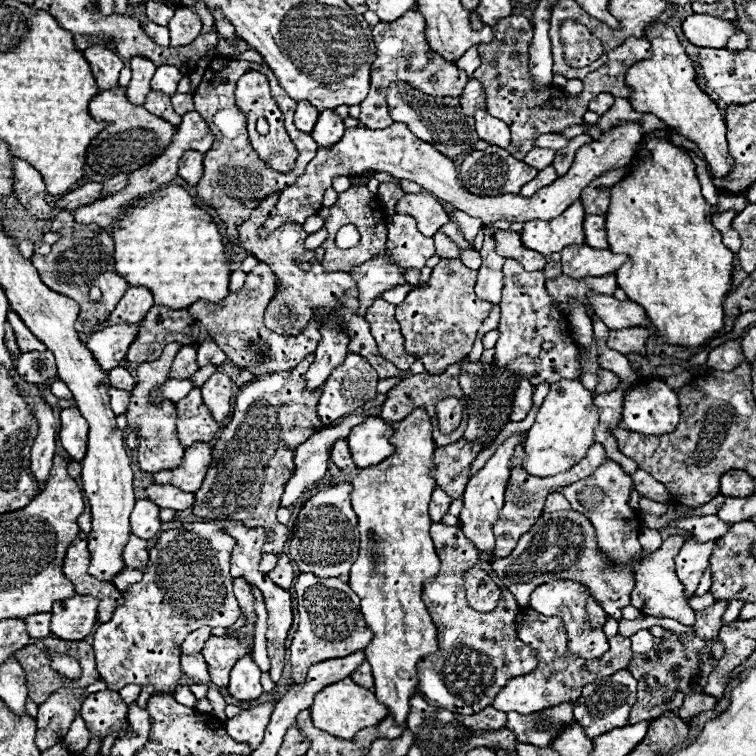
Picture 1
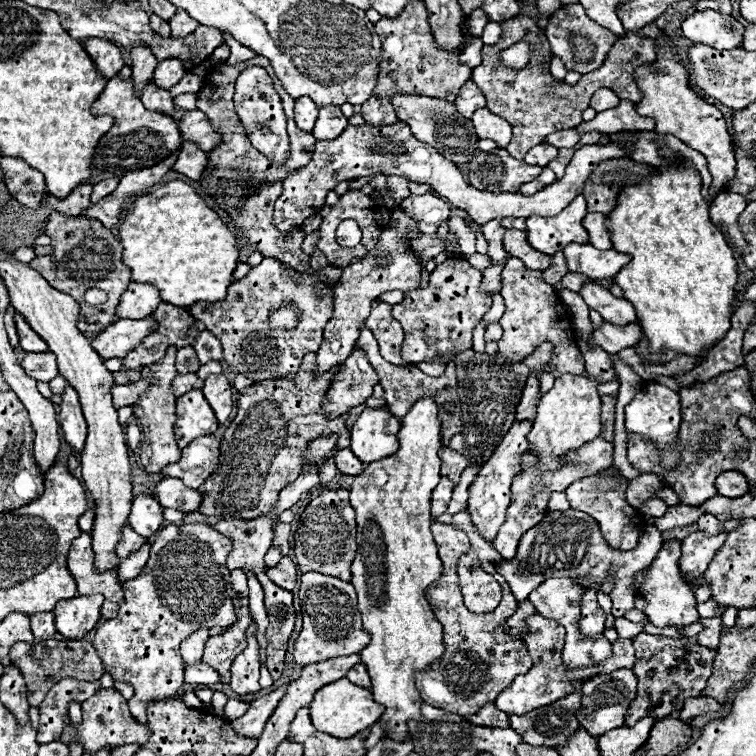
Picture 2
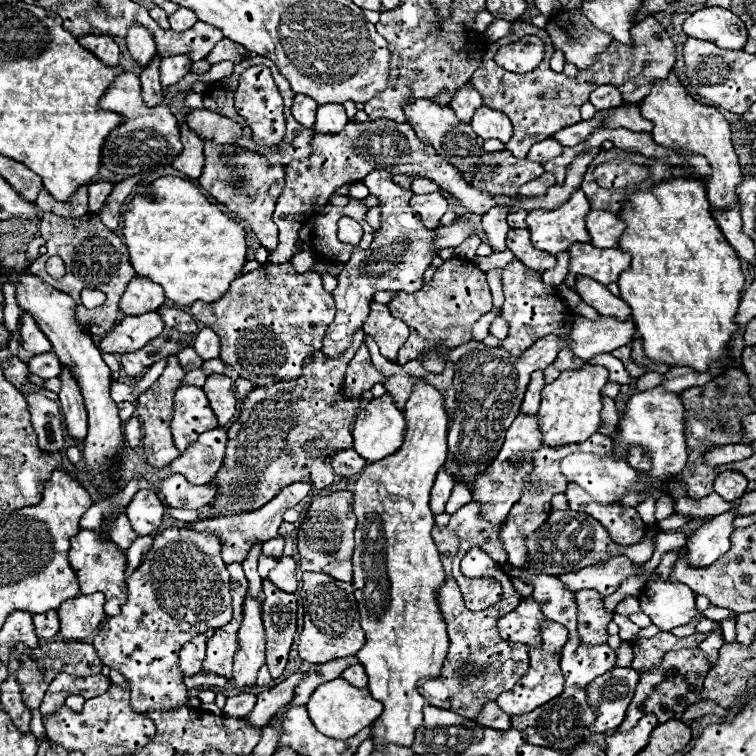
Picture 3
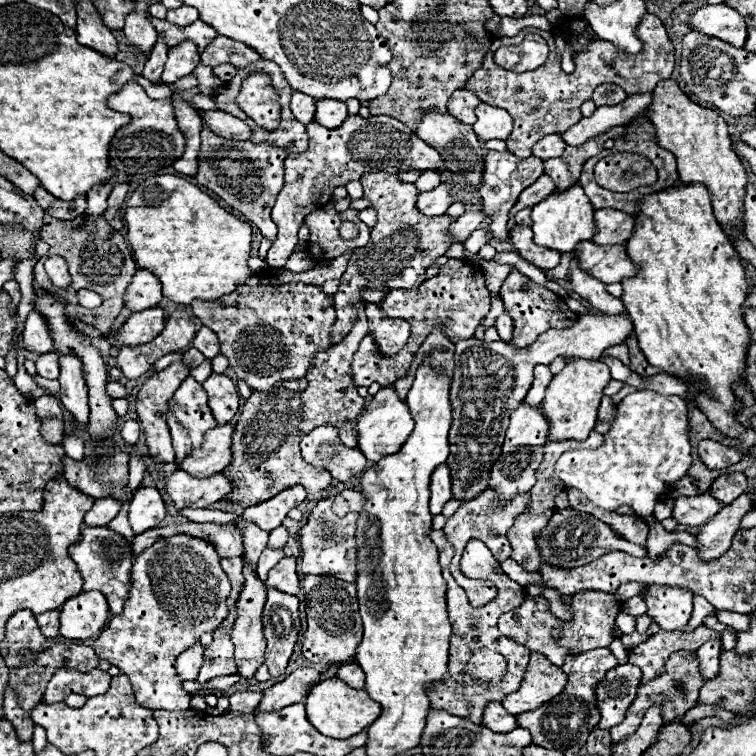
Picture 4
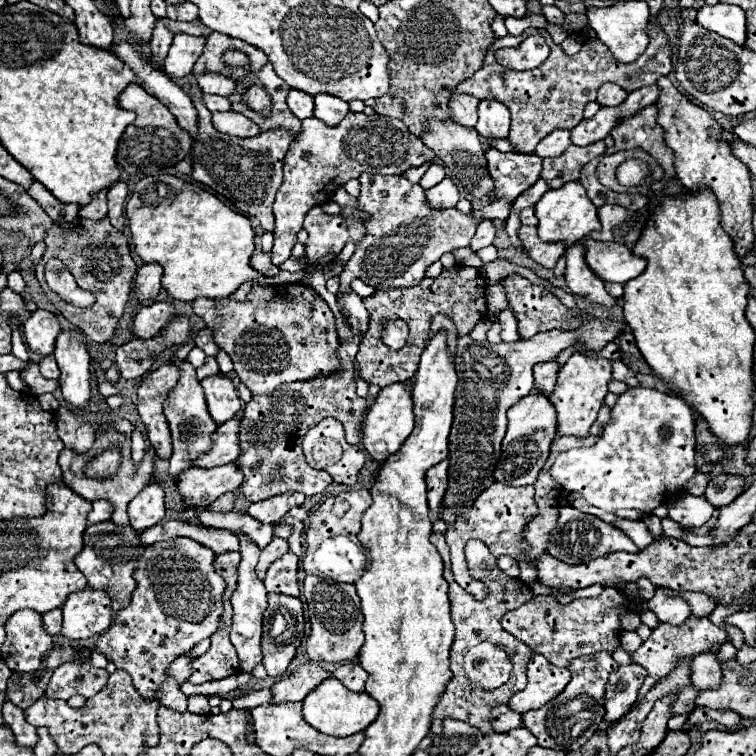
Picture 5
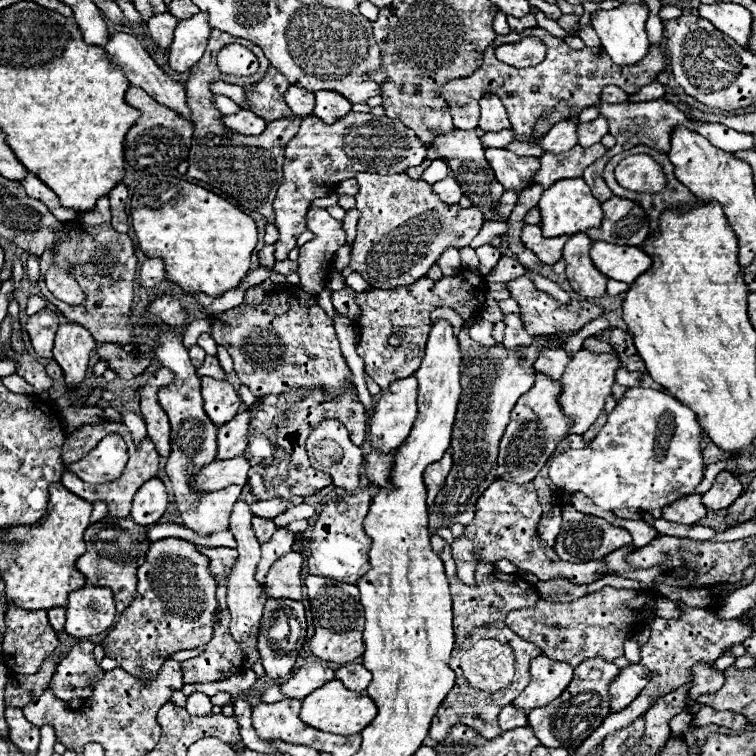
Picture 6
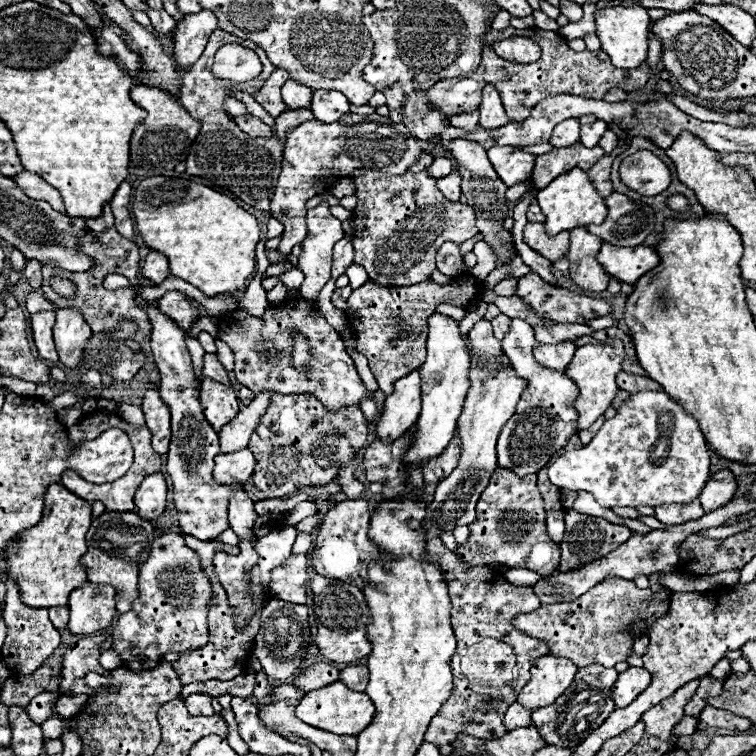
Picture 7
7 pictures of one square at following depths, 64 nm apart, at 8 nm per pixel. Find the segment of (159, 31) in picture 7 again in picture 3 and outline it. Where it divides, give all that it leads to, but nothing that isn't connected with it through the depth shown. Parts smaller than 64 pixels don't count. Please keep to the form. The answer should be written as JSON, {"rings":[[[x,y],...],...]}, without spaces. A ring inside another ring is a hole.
{"rings":[[[156,56],[152,60],[152,64],[140,74],[140,82],[142,82],[142,98],[144,104],[150,108],[156,108],[160,104],[164,104],[164,94],[162,94],[162,84],[158,80],[158,70],[160,68],[160,56]]]}

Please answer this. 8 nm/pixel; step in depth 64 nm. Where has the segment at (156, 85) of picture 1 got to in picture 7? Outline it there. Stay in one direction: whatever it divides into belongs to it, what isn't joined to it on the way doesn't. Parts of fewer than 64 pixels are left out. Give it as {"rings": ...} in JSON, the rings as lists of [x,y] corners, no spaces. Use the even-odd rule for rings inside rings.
{"rings":[[[202,10],[198,14],[188,14],[180,20],[174,32],[174,60],[176,68],[186,70],[198,60],[208,44],[208,36],[216,30],[216,16]]]}

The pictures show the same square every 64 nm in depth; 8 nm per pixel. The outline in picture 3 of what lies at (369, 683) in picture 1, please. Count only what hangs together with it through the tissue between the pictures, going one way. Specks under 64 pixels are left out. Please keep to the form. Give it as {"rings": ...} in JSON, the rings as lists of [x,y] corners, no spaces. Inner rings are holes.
{"rings":[[[354,664],[352,668],[346,668],[346,670],[342,672],[342,678],[348,680],[348,682],[350,682],[352,686],[356,686],[356,688],[366,688],[366,686],[368,686],[368,676],[366,676],[362,664]]]}

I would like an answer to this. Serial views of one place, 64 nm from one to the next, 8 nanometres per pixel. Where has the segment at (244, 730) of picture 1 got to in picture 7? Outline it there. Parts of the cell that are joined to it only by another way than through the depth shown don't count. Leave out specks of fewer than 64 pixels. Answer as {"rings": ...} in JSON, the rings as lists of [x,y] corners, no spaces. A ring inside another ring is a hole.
{"rings":[[[318,662],[318,664],[312,664],[308,666],[300,676],[296,676],[292,680],[292,686],[304,690],[304,692],[312,692],[316,688],[324,688],[332,682],[336,682],[340,676],[340,670],[330,666],[330,664],[324,664],[324,662]]]}

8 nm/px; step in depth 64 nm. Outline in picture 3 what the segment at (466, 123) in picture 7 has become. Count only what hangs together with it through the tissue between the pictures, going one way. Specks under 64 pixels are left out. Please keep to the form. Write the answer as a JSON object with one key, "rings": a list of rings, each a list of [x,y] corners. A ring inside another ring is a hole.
{"rings":[[[468,82],[464,84],[452,98],[450,106],[452,110],[456,112],[456,116],[460,116],[460,120],[464,122],[470,122],[472,120],[472,114],[476,112],[476,108],[480,108],[484,104],[482,96],[476,92],[476,88]]]}

